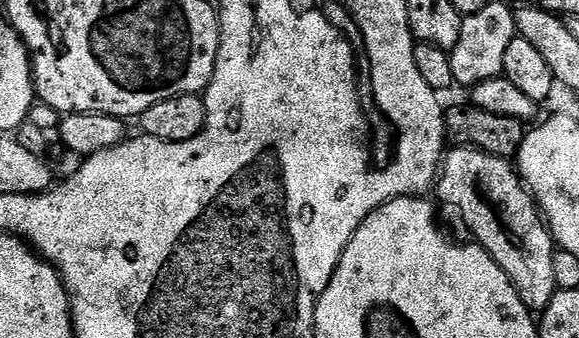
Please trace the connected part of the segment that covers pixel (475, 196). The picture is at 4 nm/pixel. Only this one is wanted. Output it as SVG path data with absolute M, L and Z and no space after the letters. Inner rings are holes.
M456 146L445 155L442 167L438 173L436 192L440 195L441 205L449 204L460 211L464 224L473 232L475 243L480 244L506 270L510 282L518 290L522 302L533 313L540 314L558 291L554 278L554 254L558 245L552 238L552 232L548 228L548 222L544 219L544 213L536 202L535 195L526 187L519 171L512 168L503 156L491 156L480 148L471 146Z

